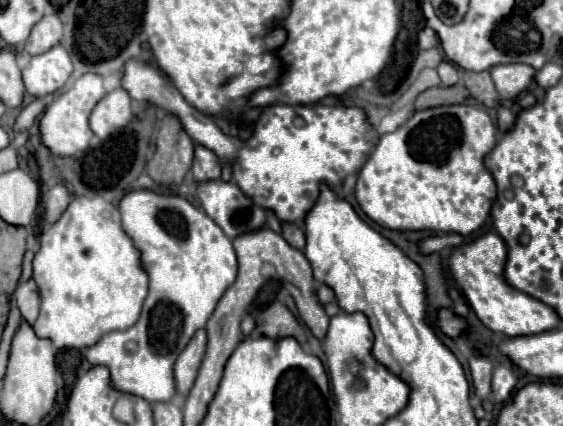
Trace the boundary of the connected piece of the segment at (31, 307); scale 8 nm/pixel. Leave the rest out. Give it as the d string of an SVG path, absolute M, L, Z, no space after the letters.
M32 279L28 283L20 283L16 293L14 293L14 299L16 299L18 307L20 307L22 317L28 323L34 323L36 317L38 317L38 307L40 307L40 297L38 297L36 283Z

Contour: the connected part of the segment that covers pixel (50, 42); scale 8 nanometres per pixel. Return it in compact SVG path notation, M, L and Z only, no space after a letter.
M44 15L36 27L32 27L30 37L24 41L24 51L28 55L40 55L62 39L62 21L56 15Z

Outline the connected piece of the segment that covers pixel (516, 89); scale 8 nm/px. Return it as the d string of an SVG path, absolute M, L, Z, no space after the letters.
M524 63L496 65L490 69L496 91L502 99L516 99L522 91L526 91L534 79L534 73L536 71Z

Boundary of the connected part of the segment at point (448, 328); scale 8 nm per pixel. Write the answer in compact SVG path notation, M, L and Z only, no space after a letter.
M438 309L438 327L448 337L458 337L468 329L466 321L462 317L456 317L450 309Z

